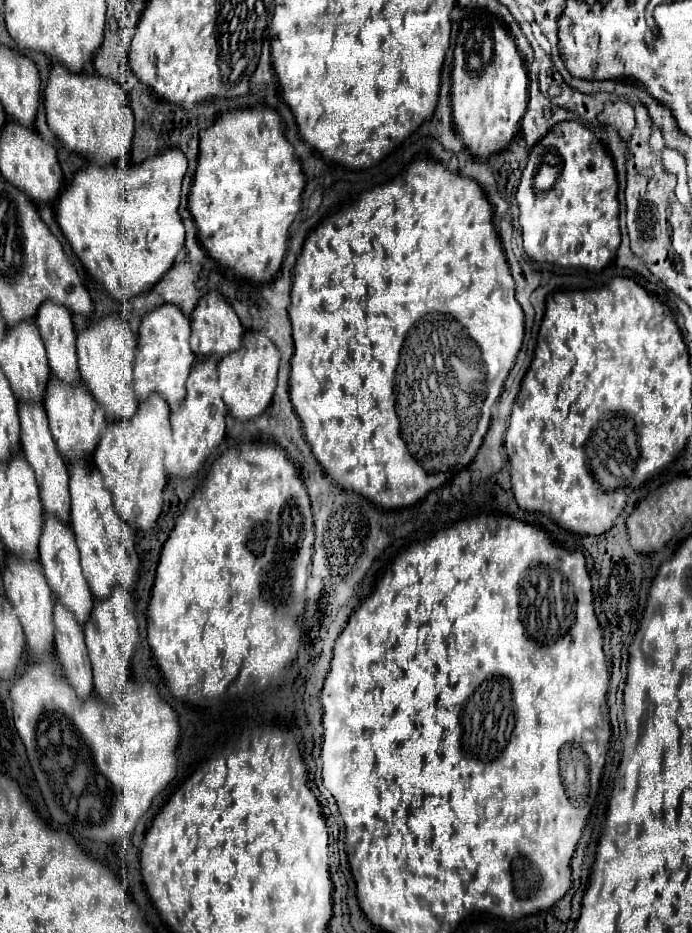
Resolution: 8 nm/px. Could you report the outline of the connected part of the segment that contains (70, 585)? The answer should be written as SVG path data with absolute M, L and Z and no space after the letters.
M46 517L44 519L44 533L40 537L40 565L44 571L44 577L48 581L48 587L52 591L52 597L62 603L68 611L74 613L76 621L80 625L84 625L90 617L94 599L90 593L90 587L82 575L82 567L80 567L80 553L76 547L76 539L74 539L74 531L70 529L70 525L58 521L56 517Z

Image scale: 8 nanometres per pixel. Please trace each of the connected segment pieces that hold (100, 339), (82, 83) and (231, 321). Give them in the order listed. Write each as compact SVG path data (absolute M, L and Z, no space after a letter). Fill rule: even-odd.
M108 315L102 321L78 333L78 365L82 383L94 395L98 405L104 409L108 421L128 423L138 409L136 395L132 391L134 357L136 357L136 337L128 331L126 323L118 315Z
M60 63L52 67L46 85L46 121L64 149L74 151L102 167L123 162L132 149L134 115L126 93L114 79L86 73L68 73Z
M212 291L208 295L204 295L198 303L198 307L192 313L192 337L190 337L190 349L196 355L196 359L214 355L218 359L226 357L228 353L234 353L236 349L240 349L242 345L242 337L244 337L244 329L240 329L240 319L236 317L234 309L230 307L230 303L218 293Z

